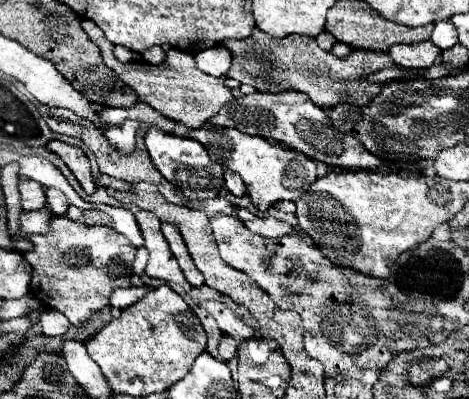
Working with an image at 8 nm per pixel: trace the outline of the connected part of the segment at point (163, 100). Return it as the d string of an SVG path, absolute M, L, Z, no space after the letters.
M84 18L82 28L100 46L106 66L112 68L118 74L118 78L138 94L138 98L142 102L150 104L154 110L158 110L160 114L164 114L170 120L176 120L188 128L200 128L206 120L210 120L222 108L222 104L226 104L234 98L230 94L230 90L224 86L224 78L208 76L196 68L192 54L186 54L186 52L172 48L166 52L166 60L158 66L152 66L148 62L122 64L114 56L114 44L104 36L104 32L92 20Z

